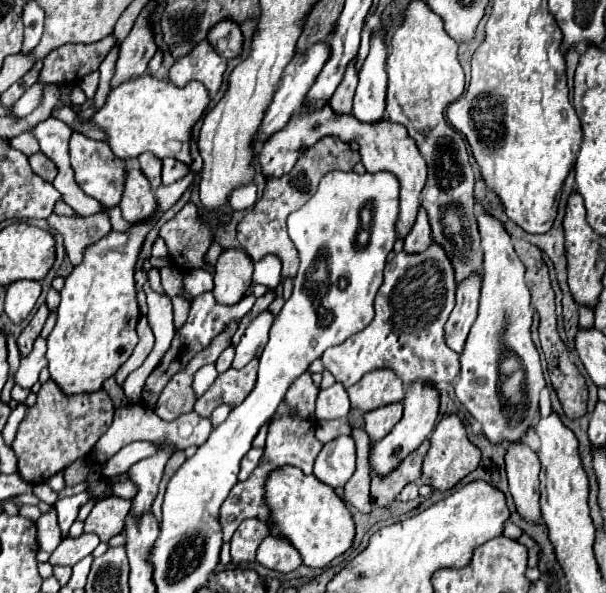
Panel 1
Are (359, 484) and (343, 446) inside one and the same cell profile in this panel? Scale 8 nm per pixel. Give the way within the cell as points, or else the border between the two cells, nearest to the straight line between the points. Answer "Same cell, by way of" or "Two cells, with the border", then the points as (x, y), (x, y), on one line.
Two cells, with the border (344, 487), (345, 484), (347, 484), (347, 482), (351, 479), (351, 476), (353, 476), (356, 470), (356, 444), (352, 436)

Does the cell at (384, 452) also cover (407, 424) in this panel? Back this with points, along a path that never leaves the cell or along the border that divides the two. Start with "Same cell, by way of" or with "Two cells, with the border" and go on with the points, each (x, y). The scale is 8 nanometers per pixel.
Same cell, by way of (395, 438)

